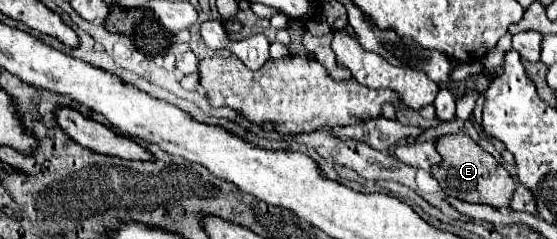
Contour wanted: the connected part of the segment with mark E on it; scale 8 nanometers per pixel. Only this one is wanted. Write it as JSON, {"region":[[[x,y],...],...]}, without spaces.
{"region":[[[465,132],[441,136],[435,144],[437,144],[437,152],[441,154],[443,160],[435,168],[431,168],[431,174],[449,196],[463,200],[463,202],[489,204],[493,208],[509,206],[511,196],[517,188],[517,182],[489,152],[485,152],[479,144],[475,144]]]}

